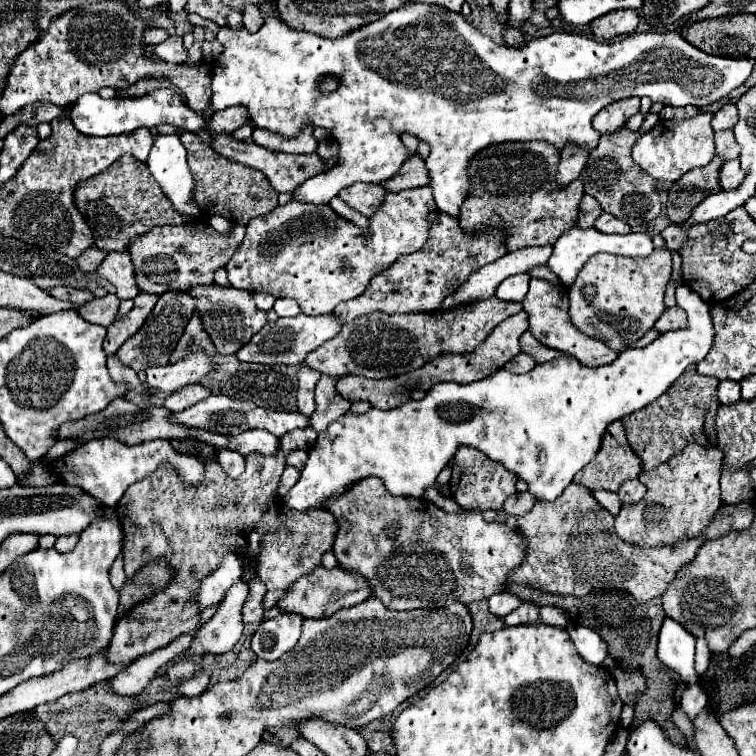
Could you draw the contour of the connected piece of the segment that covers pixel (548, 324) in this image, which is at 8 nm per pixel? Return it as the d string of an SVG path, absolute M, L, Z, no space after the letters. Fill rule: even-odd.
M531 279L529 283L529 293L523 299L523 311L529 315L529 331L531 335L551 347L551 349L559 349L565 351L573 357L577 357L583 365L587 367L599 367L599 365L607 365L611 361L615 361L615 357L619 355L617 351L609 349L605 343L601 343L599 339L593 339L589 335L585 335L583 331L579 331L571 321L569 321L569 293L565 285L559 283L549 283L549 281L541 281L541 279Z

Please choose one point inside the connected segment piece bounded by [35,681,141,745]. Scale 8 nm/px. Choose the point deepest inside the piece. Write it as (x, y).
(98, 711)

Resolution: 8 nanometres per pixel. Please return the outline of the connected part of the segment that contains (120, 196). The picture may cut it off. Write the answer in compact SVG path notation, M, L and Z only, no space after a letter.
M123 155L103 173L81 181L75 189L75 205L93 229L95 245L103 251L125 251L129 241L155 225L181 225L191 221L191 217L173 211L149 167L133 155Z

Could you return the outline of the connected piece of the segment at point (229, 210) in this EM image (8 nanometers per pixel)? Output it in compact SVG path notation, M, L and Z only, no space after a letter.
M181 133L181 143L187 149L189 169L195 179L195 199L203 213L207 215L221 215L229 221L237 221L247 225L253 217L265 215L277 207L279 193L271 187L267 177L251 167L245 167L233 159L217 155L217 151L203 141L199 135Z

